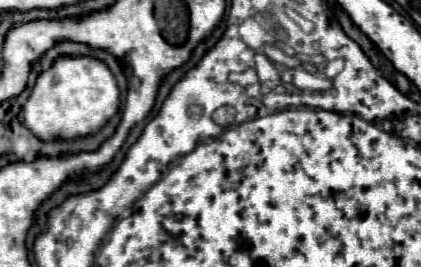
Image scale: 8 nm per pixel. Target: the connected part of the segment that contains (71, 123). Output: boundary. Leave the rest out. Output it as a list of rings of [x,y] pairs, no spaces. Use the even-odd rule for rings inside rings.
[[[58,57],[44,69],[22,107],[26,127],[40,139],[82,137],[102,129],[118,111],[118,85],[108,65],[96,57]]]

